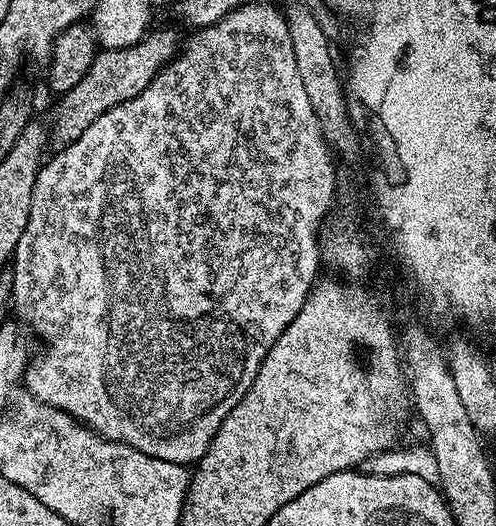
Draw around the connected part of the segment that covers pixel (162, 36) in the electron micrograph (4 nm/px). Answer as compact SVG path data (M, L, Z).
M152 29L143 41L129 48L116 50L100 49L96 53L93 64L85 76L81 76L81 84L77 88L69 88L69 92L58 99L55 106L55 123L49 126L49 142L52 147L68 146L97 116L109 112L109 108L117 108L117 104L125 104L125 100L133 100L133 96L141 96L145 88L159 75L159 71L175 57L181 46L178 38L171 30Z

